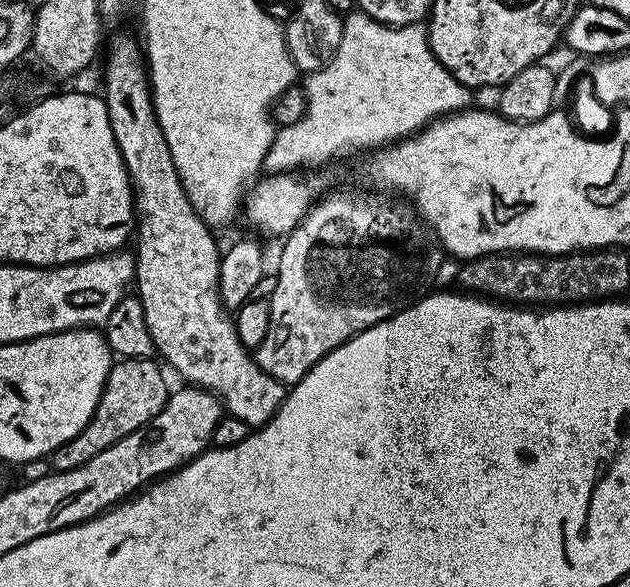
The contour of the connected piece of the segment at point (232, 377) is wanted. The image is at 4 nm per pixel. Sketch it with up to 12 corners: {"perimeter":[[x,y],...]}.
{"perimeter":[[133,36],[103,99],[139,213],[135,295],[156,355],[250,426],[287,395],[221,303]]}

